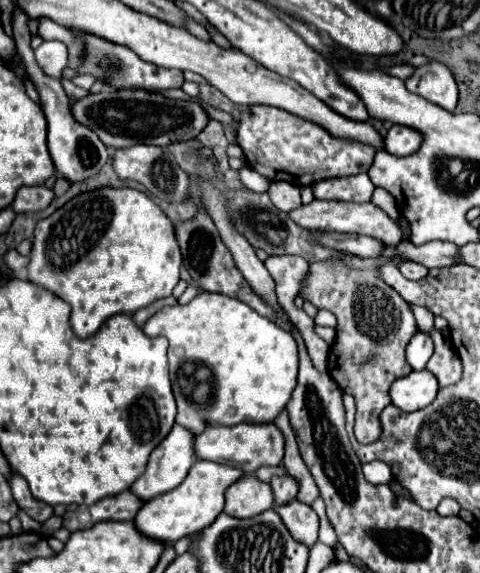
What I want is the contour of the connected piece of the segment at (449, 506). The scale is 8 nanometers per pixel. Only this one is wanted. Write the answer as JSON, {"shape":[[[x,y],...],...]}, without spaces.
{"shape":[[[442,499],[440,501],[440,507],[438,507],[440,515],[458,515],[458,511],[460,511],[460,505],[456,499]]]}

